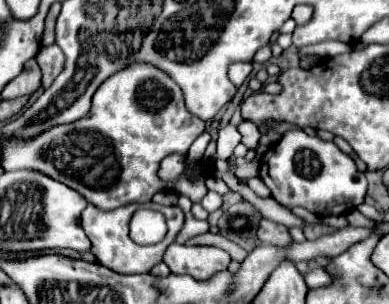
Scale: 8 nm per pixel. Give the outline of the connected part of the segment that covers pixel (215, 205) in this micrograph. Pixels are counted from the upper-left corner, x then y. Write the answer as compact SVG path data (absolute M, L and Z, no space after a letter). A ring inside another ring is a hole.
M208 192L208 194L204 196L204 200L202 200L202 206L204 206L208 212L214 212L214 210L218 210L218 208L222 206L222 196L216 194L216 192Z

